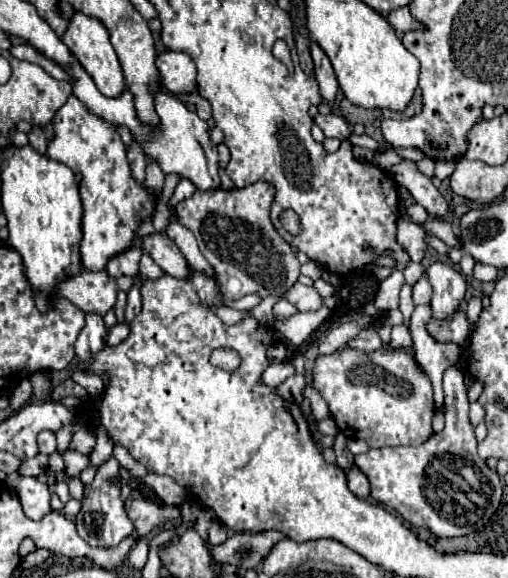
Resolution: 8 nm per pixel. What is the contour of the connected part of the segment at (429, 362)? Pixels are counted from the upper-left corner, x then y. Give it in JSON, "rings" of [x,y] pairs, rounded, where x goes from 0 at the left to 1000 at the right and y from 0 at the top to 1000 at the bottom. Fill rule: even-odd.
{"rings":[[[825,528],[825,531],[817,531],[817,538],[809,545],[809,566],[805,569],[809,569],[813,597],[817,597],[817,618],[829,631],[829,638],[844,649],[844,656],[852,663],[852,680],[856,680],[856,704],[868,708],[868,697],[872,697],[868,652],[872,652],[876,638],[900,625],[904,600],[856,593],[837,569],[844,552],[848,552],[848,531]]]}

